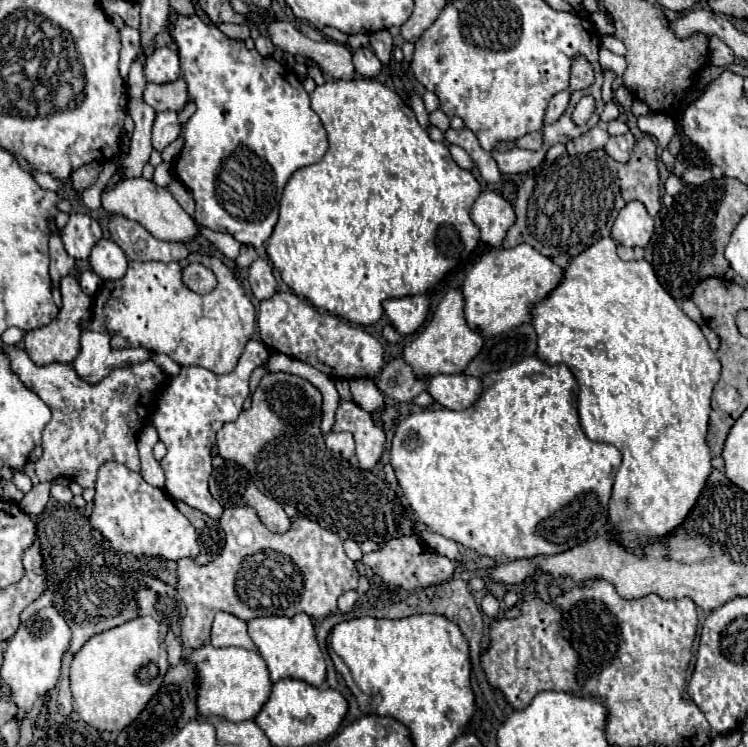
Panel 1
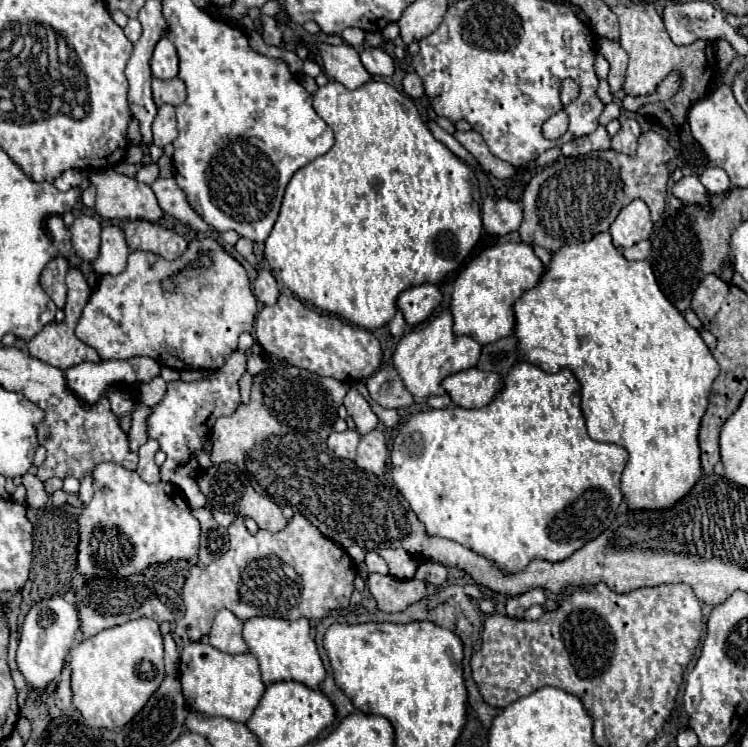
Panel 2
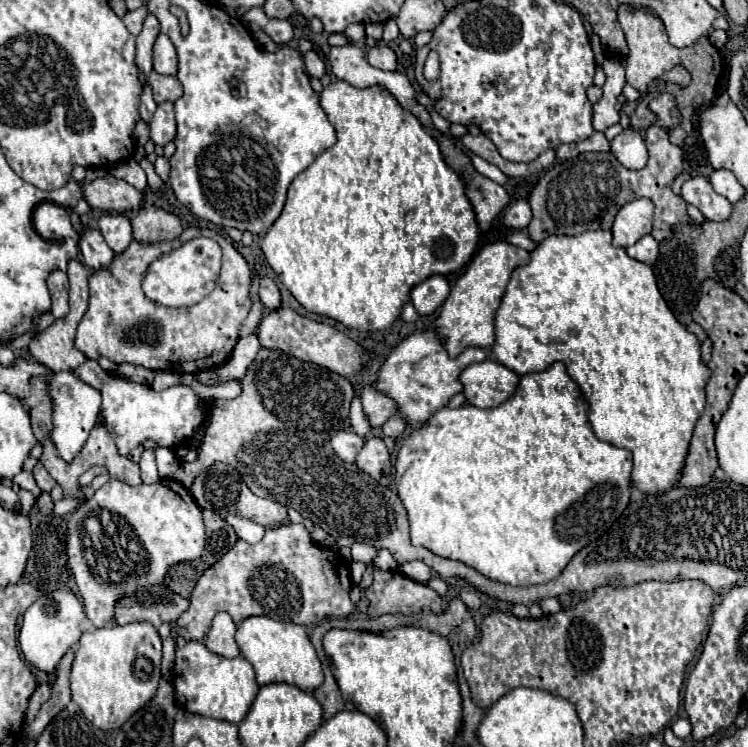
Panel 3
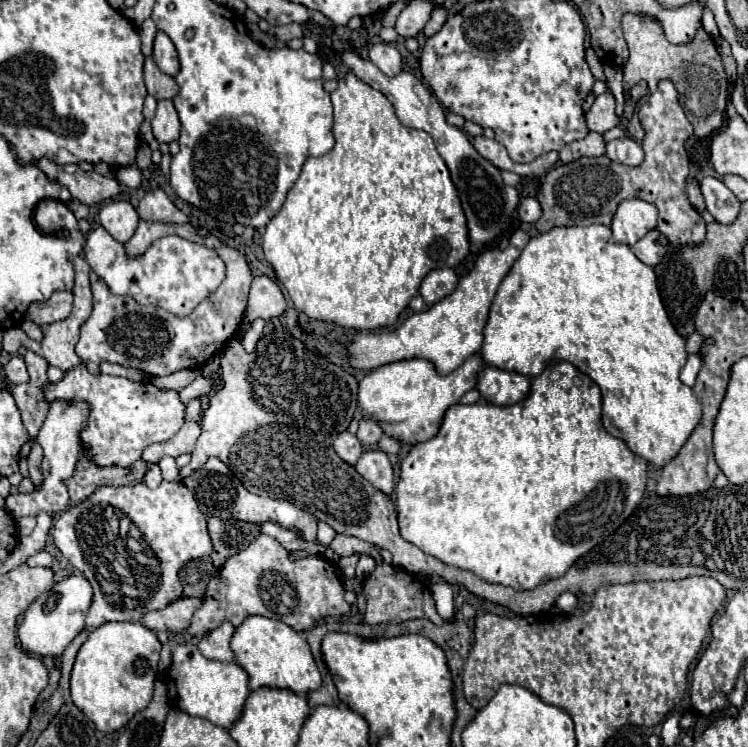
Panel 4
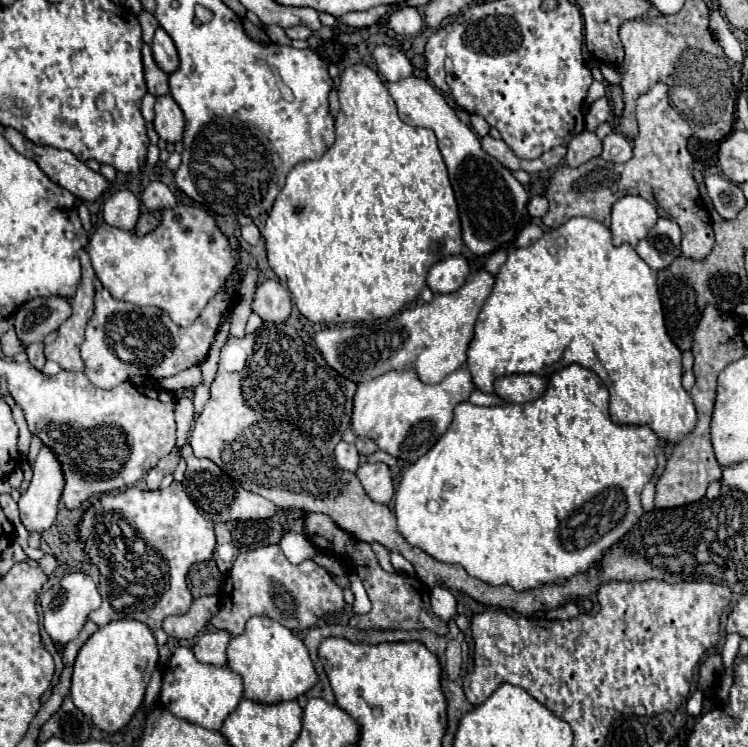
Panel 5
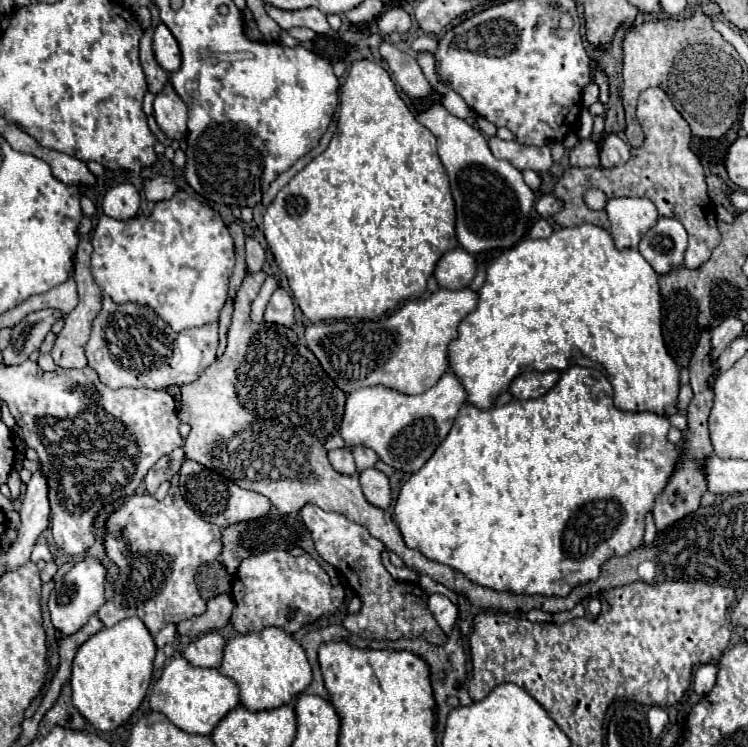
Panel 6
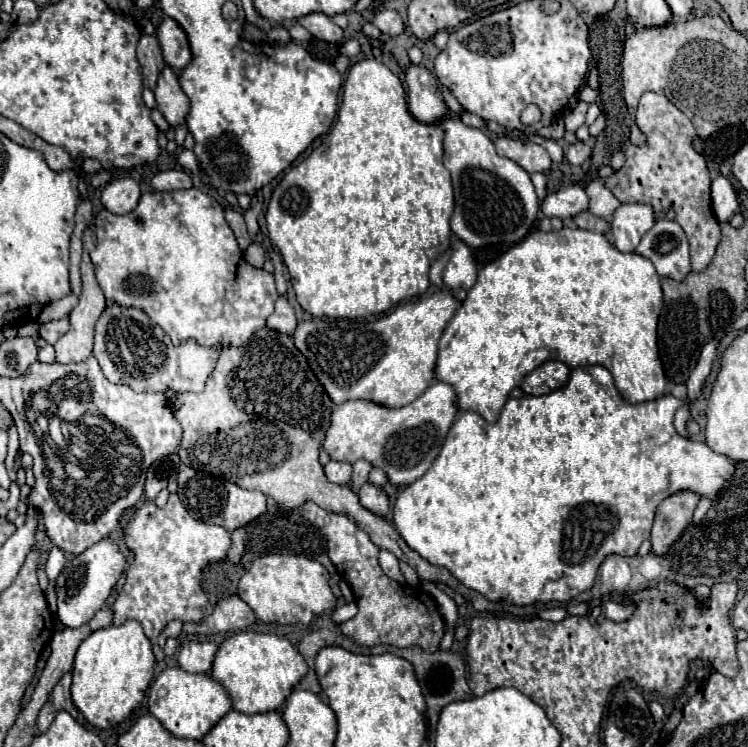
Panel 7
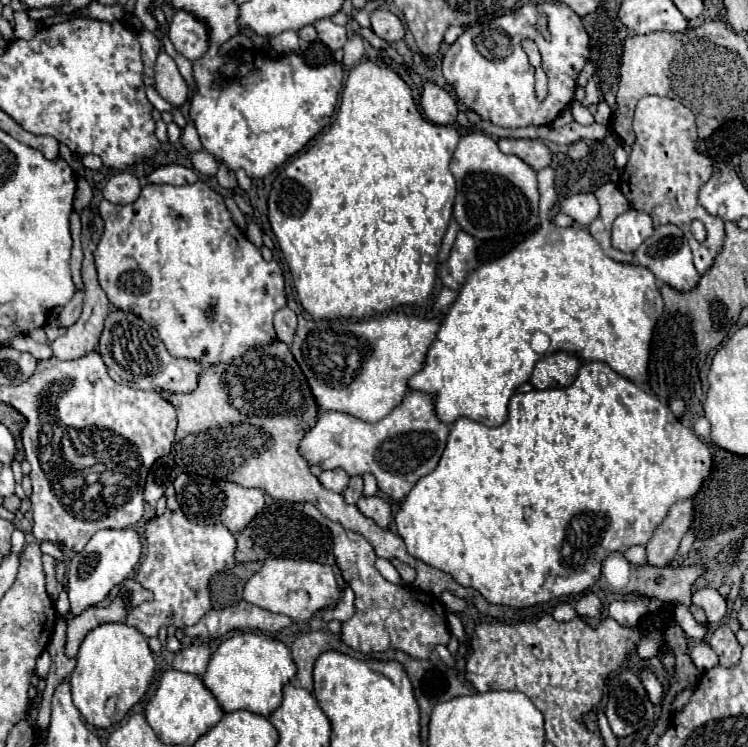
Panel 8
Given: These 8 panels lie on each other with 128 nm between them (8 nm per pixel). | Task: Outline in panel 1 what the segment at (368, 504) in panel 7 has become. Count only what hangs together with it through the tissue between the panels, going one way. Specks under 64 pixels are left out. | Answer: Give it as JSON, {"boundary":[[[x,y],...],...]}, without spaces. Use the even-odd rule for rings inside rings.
{"boundary":[[[340,400],[336,408],[336,422],[332,426],[334,432],[350,432],[356,440],[356,456],[358,464],[364,470],[370,470],[384,452],[386,436],[382,428],[378,428],[372,416],[362,410],[356,402]]]}

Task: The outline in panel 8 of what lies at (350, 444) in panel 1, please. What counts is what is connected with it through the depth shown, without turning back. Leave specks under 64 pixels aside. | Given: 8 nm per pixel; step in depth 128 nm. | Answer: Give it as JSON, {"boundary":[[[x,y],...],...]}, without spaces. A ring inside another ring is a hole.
{"boundary":[[[336,468],[336,470],[326,470],[320,474],[320,482],[324,488],[328,490],[334,490],[334,492],[342,492],[346,486],[348,486],[348,474],[342,470],[342,468]]]}

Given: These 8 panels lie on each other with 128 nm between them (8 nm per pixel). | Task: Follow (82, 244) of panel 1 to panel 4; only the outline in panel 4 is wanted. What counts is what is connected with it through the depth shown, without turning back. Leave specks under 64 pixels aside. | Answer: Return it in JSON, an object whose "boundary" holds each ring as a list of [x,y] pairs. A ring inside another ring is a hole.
{"boundary":[[[96,228],[86,236],[84,258],[114,294],[132,296],[138,304],[154,304],[176,316],[192,312],[192,308],[196,308],[224,280],[222,258],[212,248],[180,236],[160,238],[146,250],[146,254],[128,258],[120,242],[112,240],[104,228]]]}

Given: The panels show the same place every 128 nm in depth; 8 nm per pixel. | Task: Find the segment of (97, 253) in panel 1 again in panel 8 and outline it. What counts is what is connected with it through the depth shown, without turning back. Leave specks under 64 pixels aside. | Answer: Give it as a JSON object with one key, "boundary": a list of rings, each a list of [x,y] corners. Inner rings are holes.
{"boundary":[[[120,172],[106,182],[102,194],[112,204],[132,204],[140,196],[138,178],[128,172]]]}

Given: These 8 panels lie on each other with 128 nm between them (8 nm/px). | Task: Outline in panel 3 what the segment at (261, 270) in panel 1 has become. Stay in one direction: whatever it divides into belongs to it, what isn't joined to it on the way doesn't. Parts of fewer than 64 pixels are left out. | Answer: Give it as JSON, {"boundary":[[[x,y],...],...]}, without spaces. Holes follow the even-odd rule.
{"boundary":[[[264,276],[260,280],[260,288],[258,288],[258,296],[260,296],[260,302],[268,308],[268,310],[276,310],[280,306],[280,292],[278,292],[278,286],[272,278]]]}

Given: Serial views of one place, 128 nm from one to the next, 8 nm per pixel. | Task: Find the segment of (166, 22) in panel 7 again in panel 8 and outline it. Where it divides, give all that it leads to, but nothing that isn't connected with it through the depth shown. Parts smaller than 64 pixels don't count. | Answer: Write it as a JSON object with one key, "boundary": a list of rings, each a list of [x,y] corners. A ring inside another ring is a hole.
{"boundary":[[[176,12],[170,26],[168,38],[174,44],[176,52],[188,60],[198,60],[208,50],[208,34],[206,26],[200,24],[188,12]]]}

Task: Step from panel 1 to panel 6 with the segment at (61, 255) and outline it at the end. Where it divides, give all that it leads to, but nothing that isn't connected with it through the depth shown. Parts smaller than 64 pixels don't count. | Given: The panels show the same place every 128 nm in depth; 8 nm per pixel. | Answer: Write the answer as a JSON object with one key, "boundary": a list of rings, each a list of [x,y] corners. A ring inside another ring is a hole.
{"boundary":[[[44,308],[44,310],[28,314],[22,322],[18,322],[12,328],[12,338],[10,338],[8,348],[2,352],[4,364],[8,364],[8,366],[22,364],[30,356],[34,356],[38,352],[42,340],[46,338],[46,334],[50,332],[52,324],[56,320],[60,320],[62,316],[64,314],[56,308]]]}

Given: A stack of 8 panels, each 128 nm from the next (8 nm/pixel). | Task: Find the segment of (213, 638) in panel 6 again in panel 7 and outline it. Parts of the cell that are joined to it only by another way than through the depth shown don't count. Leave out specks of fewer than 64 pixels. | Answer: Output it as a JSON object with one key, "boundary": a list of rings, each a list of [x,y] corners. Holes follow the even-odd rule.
{"boundary":[[[188,642],[178,654],[178,666],[186,672],[210,672],[216,650],[214,642]]]}

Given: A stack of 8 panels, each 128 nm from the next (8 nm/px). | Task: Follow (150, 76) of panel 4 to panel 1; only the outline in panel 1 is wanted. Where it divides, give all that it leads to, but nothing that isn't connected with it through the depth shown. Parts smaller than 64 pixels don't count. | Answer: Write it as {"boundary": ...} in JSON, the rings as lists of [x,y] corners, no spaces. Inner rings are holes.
{"boundary":[[[178,78],[168,84],[146,84],[142,98],[156,112],[164,112],[164,110],[182,112],[182,108],[188,102],[188,88],[184,78]]]}

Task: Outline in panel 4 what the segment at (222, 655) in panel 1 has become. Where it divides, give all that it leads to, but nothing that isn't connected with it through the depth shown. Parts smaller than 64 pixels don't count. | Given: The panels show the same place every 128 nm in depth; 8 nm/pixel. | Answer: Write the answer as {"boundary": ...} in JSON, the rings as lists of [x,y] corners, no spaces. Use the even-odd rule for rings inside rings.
{"boundary":[[[180,644],[172,652],[174,660],[168,672],[168,698],[174,708],[188,712],[190,716],[200,716],[210,720],[216,726],[230,728],[242,714],[246,698],[250,694],[248,688],[248,672],[236,662],[218,662],[202,656],[198,646]]]}

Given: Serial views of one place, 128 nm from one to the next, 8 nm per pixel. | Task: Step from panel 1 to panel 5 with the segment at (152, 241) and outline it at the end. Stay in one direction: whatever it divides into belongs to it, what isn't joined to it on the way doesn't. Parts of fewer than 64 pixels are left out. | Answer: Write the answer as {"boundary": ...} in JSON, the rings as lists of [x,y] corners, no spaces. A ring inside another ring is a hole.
{"boundary":[[[150,182],[148,188],[142,192],[142,204],[148,210],[166,210],[176,206],[176,198],[162,182]]]}

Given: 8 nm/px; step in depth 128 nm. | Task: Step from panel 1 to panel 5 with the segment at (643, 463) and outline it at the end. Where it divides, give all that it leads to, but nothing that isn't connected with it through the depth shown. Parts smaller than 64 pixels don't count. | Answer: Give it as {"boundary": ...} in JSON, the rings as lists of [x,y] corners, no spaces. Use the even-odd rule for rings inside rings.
{"boundary":[[[572,218],[566,224],[562,224],[560,228],[544,232],[544,236],[540,240],[536,240],[534,244],[530,244],[526,248],[512,248],[508,252],[506,264],[496,274],[494,290],[488,296],[488,300],[486,300],[478,320],[476,320],[474,338],[472,338],[470,348],[468,348],[468,370],[472,374],[472,380],[474,380],[476,388],[480,388],[482,392],[488,392],[488,394],[492,392],[492,382],[498,376],[508,376],[508,374],[546,376],[546,370],[554,372],[554,370],[566,368],[568,364],[580,364],[580,366],[592,370],[606,384],[606,388],[610,392],[610,420],[614,424],[620,424],[620,426],[648,426],[658,436],[658,440],[664,440],[666,444],[678,444],[684,436],[688,436],[696,428],[698,414],[696,414],[694,402],[692,402],[690,394],[682,388],[682,352],[666,332],[664,312],[662,312],[658,286],[656,286],[656,270],[652,270],[636,254],[636,250],[630,244],[614,246],[610,242],[610,228],[604,226],[602,222],[596,222],[596,220],[590,220],[590,218]]]}

